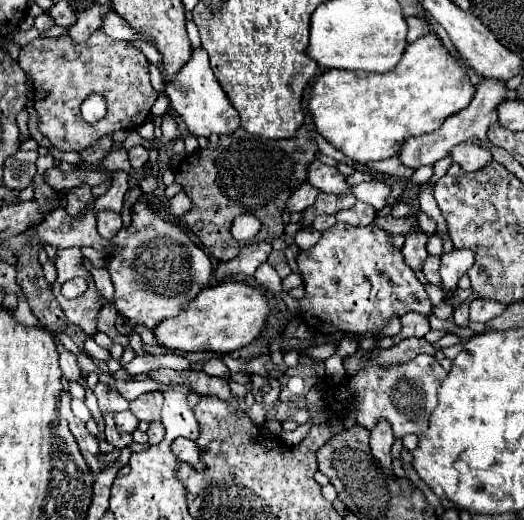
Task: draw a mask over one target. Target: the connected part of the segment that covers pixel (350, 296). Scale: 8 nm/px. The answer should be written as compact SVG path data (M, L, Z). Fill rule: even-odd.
M336 222L322 232L322 238L310 250L298 254L298 268L306 286L306 298L300 300L302 320L320 334L332 334L336 330L354 334L382 334L392 316L404 316L408 312L420 312L428 316L432 312L430 298L416 274L402 262L404 236L388 234L378 226L346 226Z

